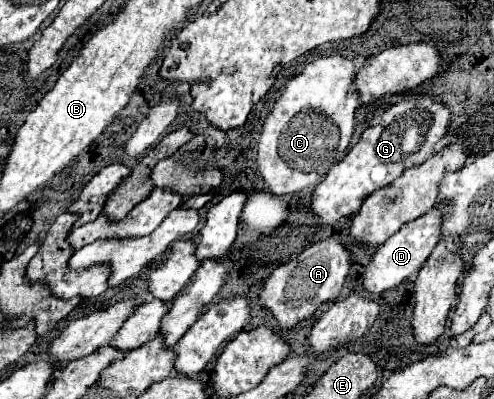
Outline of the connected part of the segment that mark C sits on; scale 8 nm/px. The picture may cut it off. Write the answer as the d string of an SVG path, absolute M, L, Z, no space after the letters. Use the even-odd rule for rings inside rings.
M318 58L284 86L258 142L258 168L272 194L294 194L316 186L334 164L344 160L354 132L354 112L360 102L356 94L350 94L354 70L356 66L348 58Z

